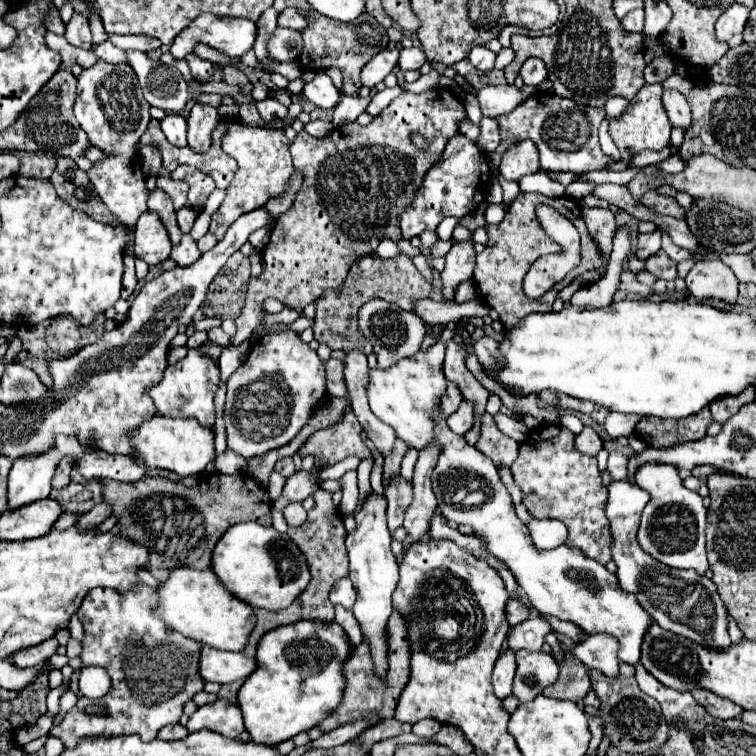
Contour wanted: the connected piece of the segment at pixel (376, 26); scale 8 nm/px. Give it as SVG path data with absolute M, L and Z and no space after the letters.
M312 7L308 9L308 29L302 31L304 49L300 53L300 67L306 71L320 71L338 67L342 71L342 95L360 97L360 71L362 67L388 45L386 29L368 13L362 13L350 23L340 23L320 15Z

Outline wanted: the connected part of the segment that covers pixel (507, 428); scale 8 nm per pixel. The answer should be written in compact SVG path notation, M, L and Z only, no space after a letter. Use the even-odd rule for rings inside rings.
M496 413L496 415L494 415L494 423L496 423L496 427L498 427L502 433L510 435L510 437L516 439L518 443L520 443L524 437L528 437L528 429L526 429L522 423L510 419L506 413Z

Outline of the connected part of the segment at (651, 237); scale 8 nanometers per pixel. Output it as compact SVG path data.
M654 231L654 233L648 233L648 235L642 235L642 233L638 233L638 249L636 249L636 257L638 259L648 259L650 255L654 255L654 253L658 253L660 251L660 247L662 247L662 241L660 241L660 231Z

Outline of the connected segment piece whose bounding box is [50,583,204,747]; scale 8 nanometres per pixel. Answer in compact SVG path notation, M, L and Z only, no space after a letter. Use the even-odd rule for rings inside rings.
M136 583L134 589L128 591L96 587L84 597L78 609L78 617L84 625L80 661L82 667L104 667L112 679L112 687L102 699L78 697L78 703L64 715L60 725L52 727L50 735L60 737L66 747L76 745L80 737L100 735L136 733L142 741L154 741L164 725L180 721L184 703L204 687L198 675L200 643L168 629L164 621L152 615L154 605L156 593L144 583ZM94 703L106 707L106 713L84 713L84 709Z

